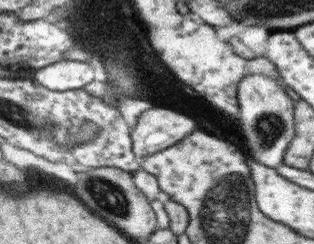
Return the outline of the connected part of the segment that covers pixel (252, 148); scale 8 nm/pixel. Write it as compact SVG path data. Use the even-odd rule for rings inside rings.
M262 74L245 75L236 93L239 98L236 123L245 143L245 153L251 161L271 168L282 164L283 151L287 149L294 133L294 101L275 82Z

